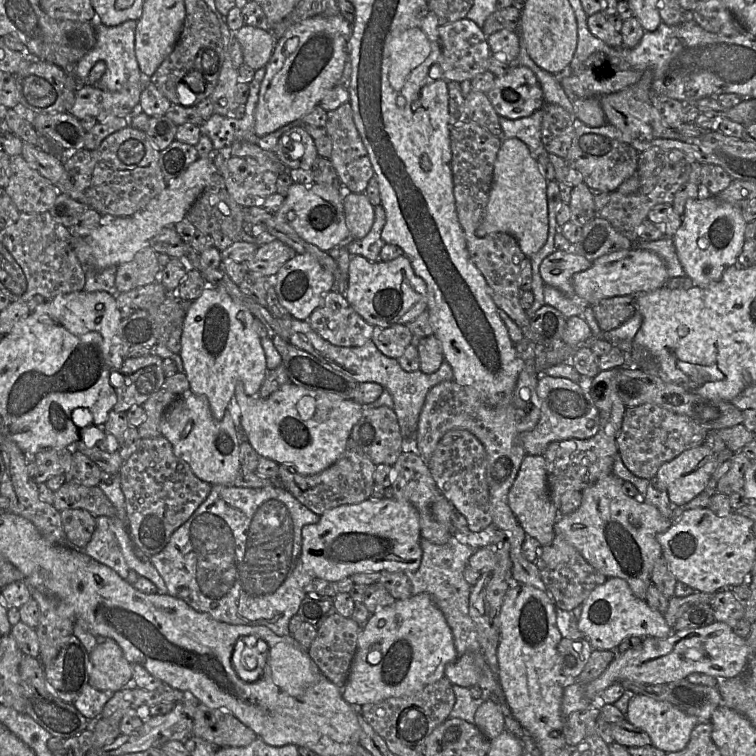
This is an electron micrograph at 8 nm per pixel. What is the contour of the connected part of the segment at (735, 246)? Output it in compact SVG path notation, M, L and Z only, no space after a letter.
M701 186L697 199L687 199L681 225L671 238L680 264L694 286L707 287L718 282L726 268L738 263L746 224L741 208L705 193Z

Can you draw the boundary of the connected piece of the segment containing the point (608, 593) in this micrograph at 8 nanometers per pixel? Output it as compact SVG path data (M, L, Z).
M608 578L590 593L581 606L578 629L595 650L615 650L623 640L631 637L666 638L675 632L664 615L652 609L646 600L637 598L621 578Z

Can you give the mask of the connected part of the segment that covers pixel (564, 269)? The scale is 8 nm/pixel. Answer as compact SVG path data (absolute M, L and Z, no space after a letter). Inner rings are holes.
M556 250L541 262L540 275L546 285L560 290L569 298L576 298L572 277L588 269L592 263L575 252Z

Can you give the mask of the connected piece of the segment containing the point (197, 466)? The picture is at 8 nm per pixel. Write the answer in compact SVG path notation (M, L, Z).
M189 389L171 403L160 421L161 435L171 443L175 456L187 462L199 479L211 485L234 485L241 468L240 442L231 414L235 400L233 396L223 418L216 420L207 397Z

